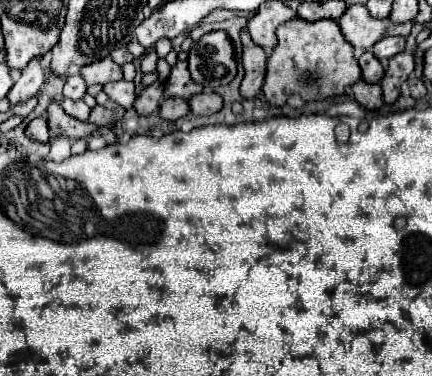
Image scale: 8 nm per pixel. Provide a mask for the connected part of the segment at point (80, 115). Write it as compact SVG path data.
M64 99L62 103L64 111L72 117L76 117L78 121L88 121L90 117L90 107L84 103L84 101L74 101L74 99Z

